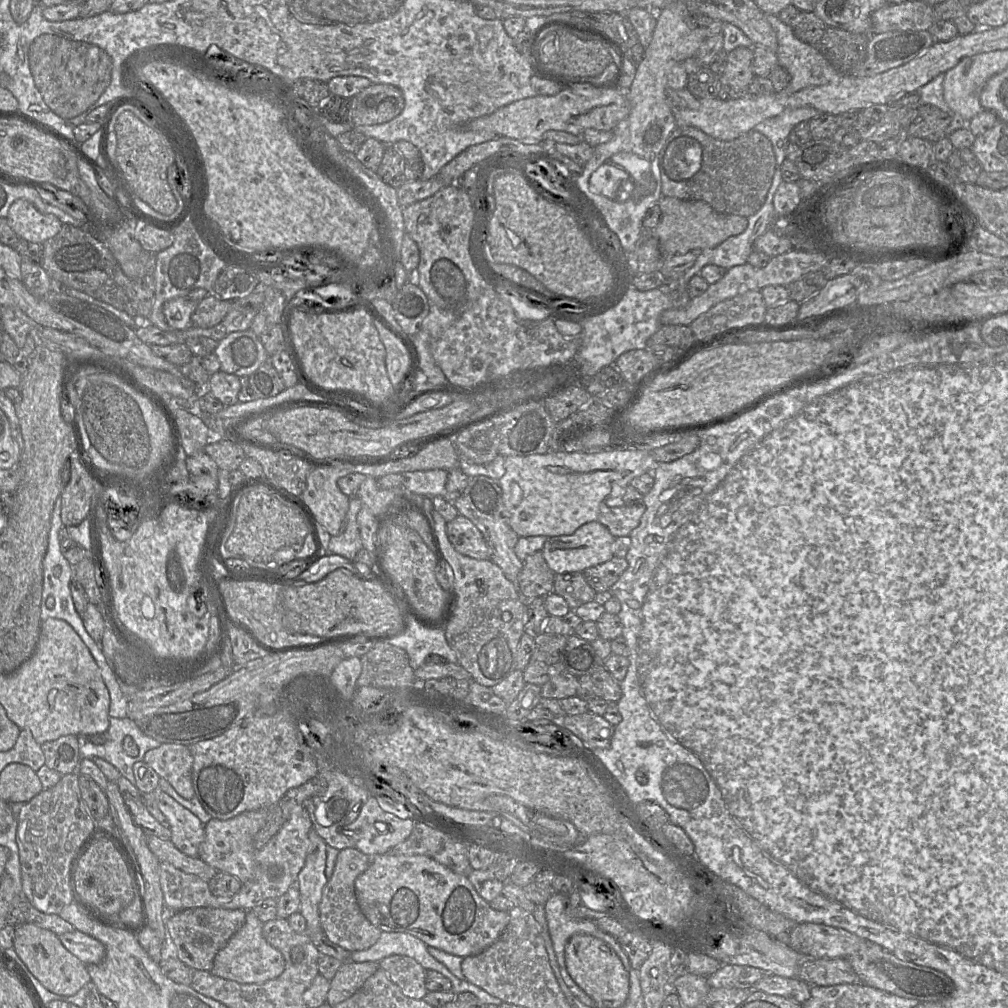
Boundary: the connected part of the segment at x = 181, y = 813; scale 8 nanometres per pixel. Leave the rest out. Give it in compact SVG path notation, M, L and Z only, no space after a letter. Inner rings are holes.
M165 792L160 793L158 806L170 824L170 841L172 841L178 850L187 856L198 857L199 847L205 839L205 824L203 824L195 814L183 807Z

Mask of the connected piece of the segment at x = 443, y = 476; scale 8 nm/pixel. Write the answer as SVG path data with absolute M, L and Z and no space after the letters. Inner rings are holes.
M441 469L401 473L407 495L412 497L444 496L448 472Z

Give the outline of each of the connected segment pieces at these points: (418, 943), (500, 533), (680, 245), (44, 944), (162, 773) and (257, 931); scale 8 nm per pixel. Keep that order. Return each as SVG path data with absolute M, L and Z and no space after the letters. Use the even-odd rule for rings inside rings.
M382 931L377 942L370 948L361 951L353 951L350 960L354 962L379 962L391 955L405 955L415 959L426 970L440 972L452 983L452 991L455 994L471 992L484 1004L501 1005L503 1003L497 997L487 993L482 988L473 985L466 979L456 977L443 963L436 960L427 949L427 945L419 938L405 932Z
M482 475L468 477L464 492L453 505L460 515L469 519L481 532L490 550L490 560L502 570L508 580L516 583L523 568L523 561L515 553L515 545L519 536L507 522L498 480Z
M662 195L658 205L661 217L653 234L666 255L681 255L693 250L714 248L729 237L744 232L748 225L746 217L719 213L701 200L682 200Z
M31 923L15 927L14 949L29 972L50 992L68 997L91 982L87 965L68 951L59 937L50 930Z
M162 743L144 756L144 762L185 799L196 797L192 783L193 761L189 746L182 744Z
M247 910L244 925L215 956L211 973L242 984L264 983L280 976L285 969L285 960L263 937L263 925L252 910Z

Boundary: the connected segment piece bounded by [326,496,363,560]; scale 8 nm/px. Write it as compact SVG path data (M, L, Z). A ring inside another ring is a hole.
M357 496L349 498L349 510L345 519L344 529L339 535L331 536L326 552L327 554L336 554L353 560L358 551L363 548L357 523L357 515L363 504Z

